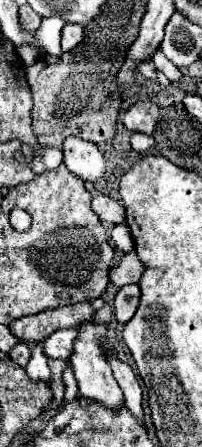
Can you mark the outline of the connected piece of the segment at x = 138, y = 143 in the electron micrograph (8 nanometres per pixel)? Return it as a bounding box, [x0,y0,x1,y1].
[131,133,153,155]

